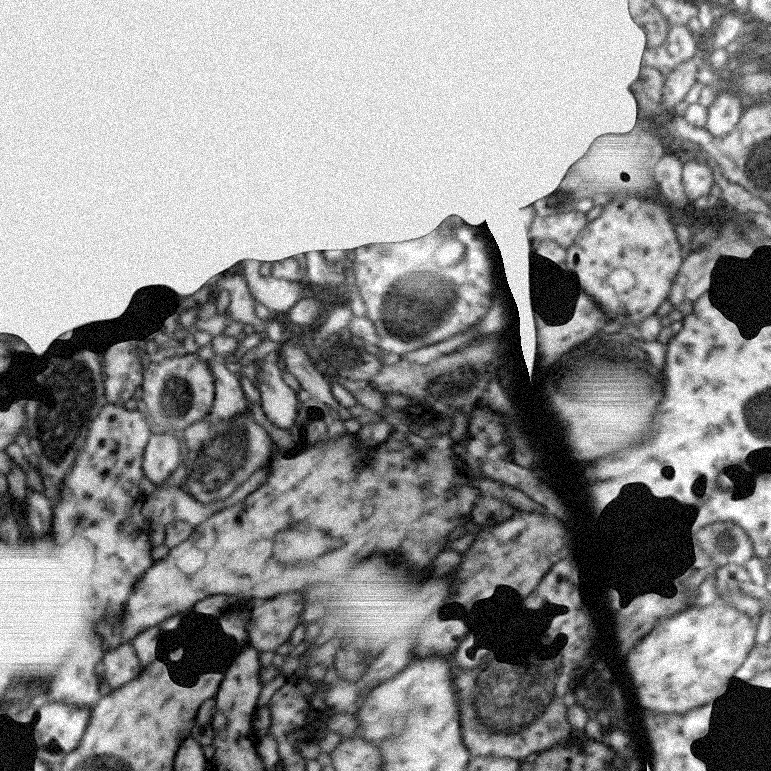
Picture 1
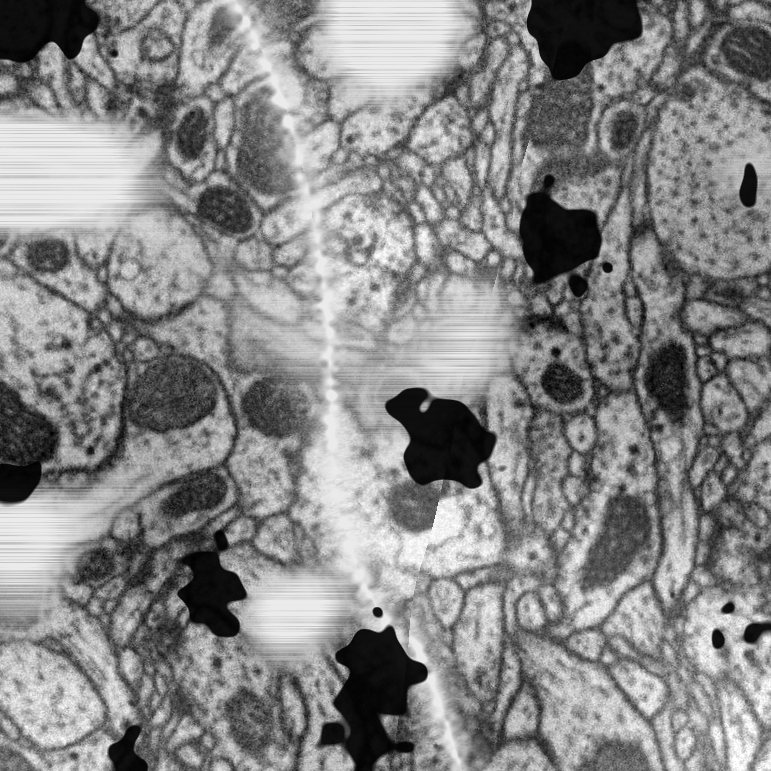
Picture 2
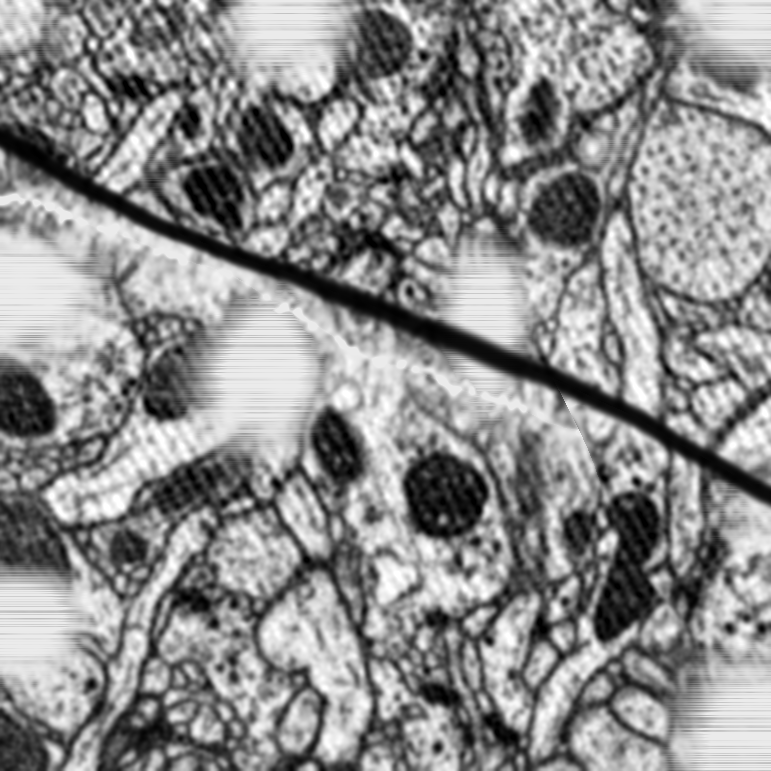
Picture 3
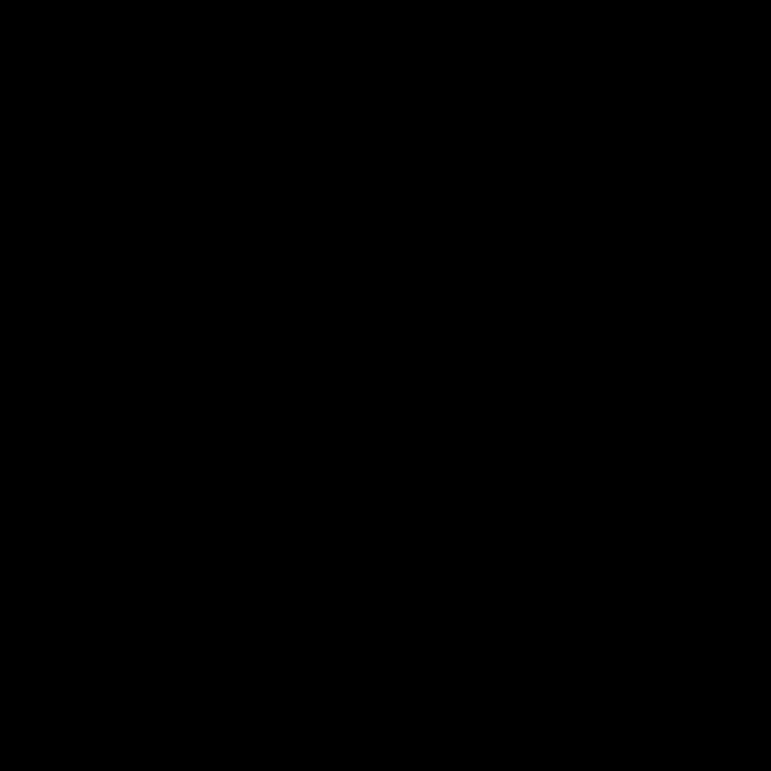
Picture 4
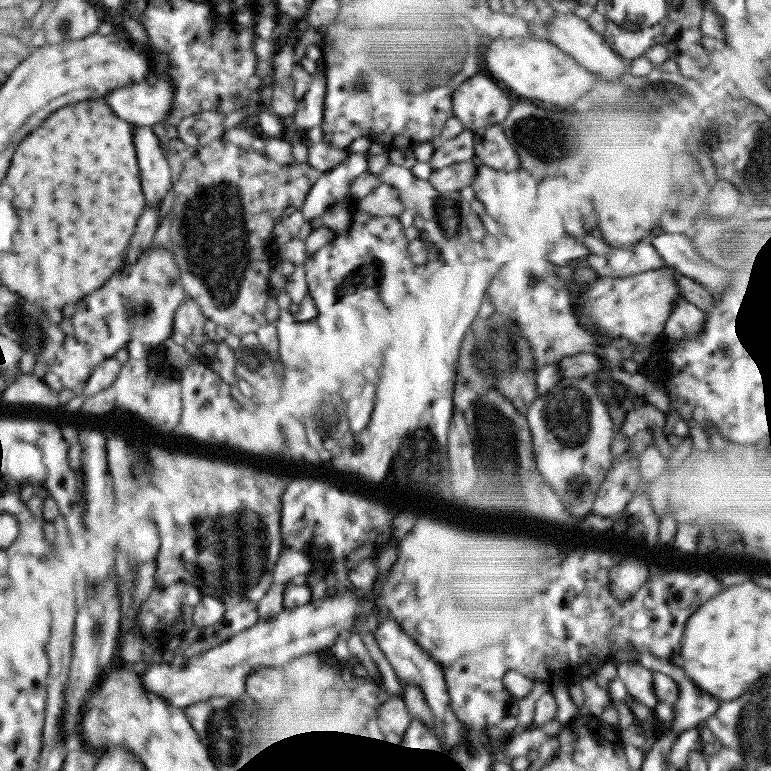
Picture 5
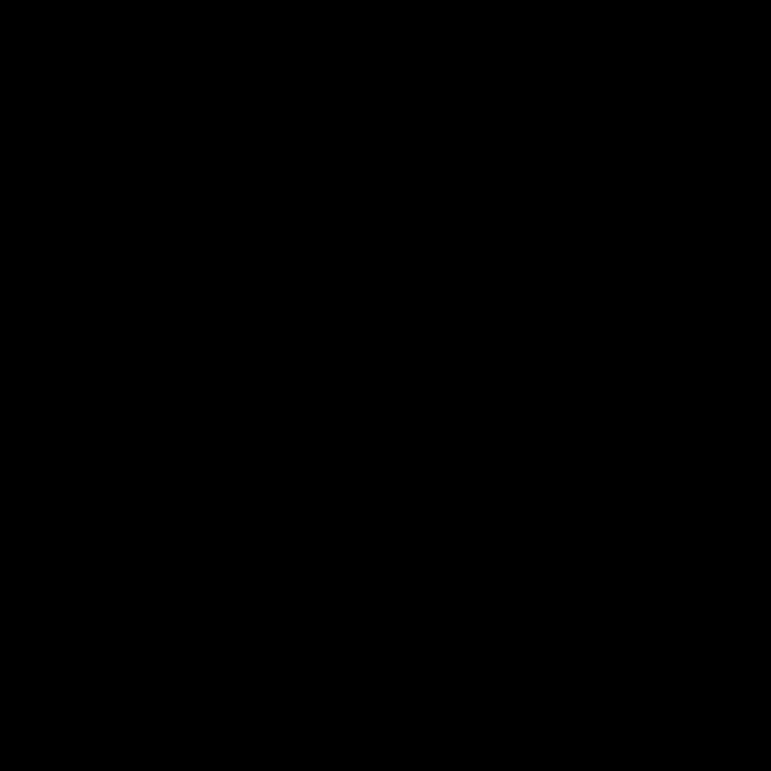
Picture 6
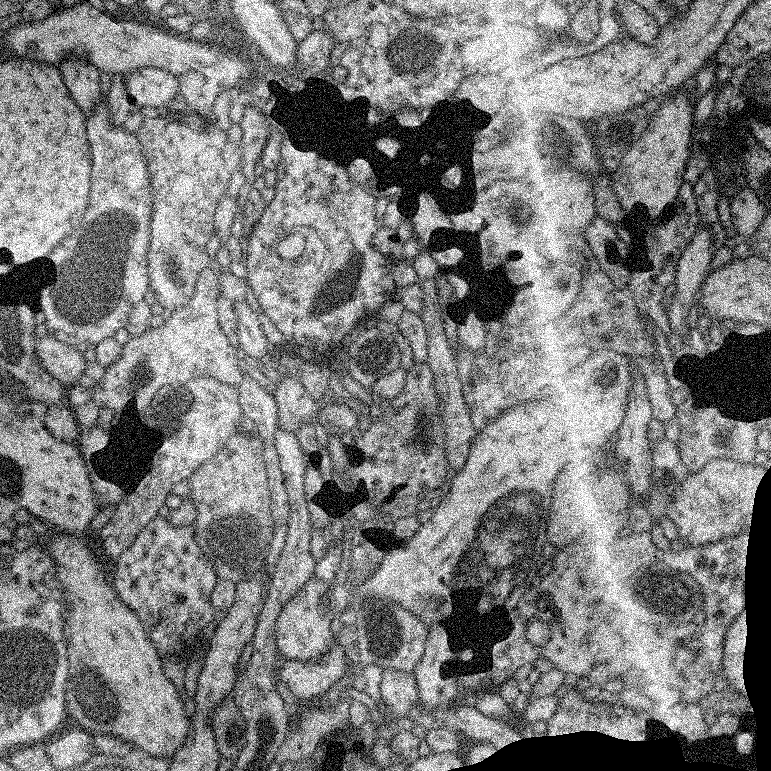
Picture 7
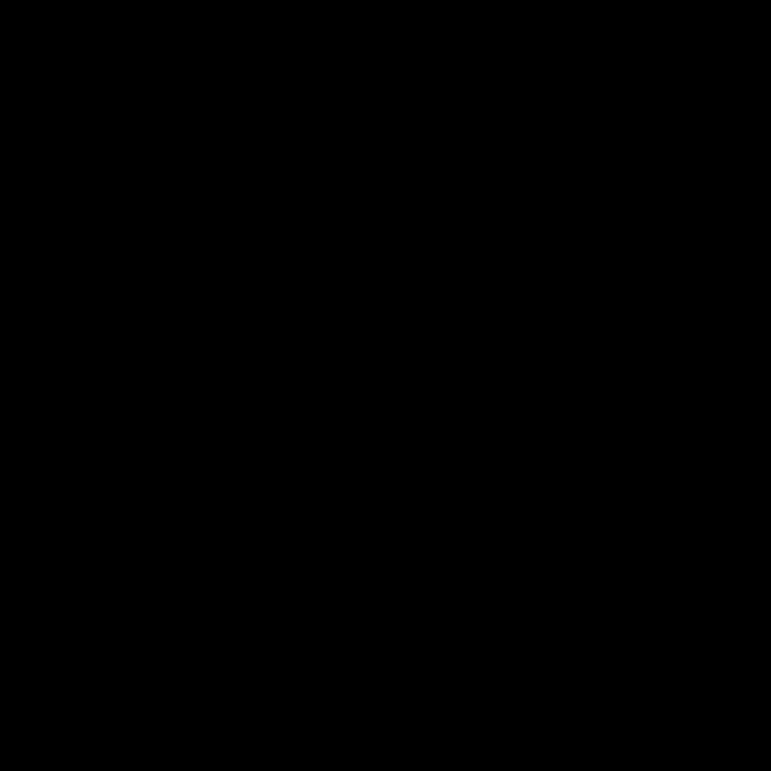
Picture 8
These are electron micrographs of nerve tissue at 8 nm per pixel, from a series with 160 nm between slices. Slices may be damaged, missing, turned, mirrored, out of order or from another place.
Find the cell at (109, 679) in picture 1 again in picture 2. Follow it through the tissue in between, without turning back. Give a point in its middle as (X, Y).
(587, 645)

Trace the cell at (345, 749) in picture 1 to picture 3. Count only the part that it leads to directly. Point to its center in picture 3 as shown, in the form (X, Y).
(377, 762)

